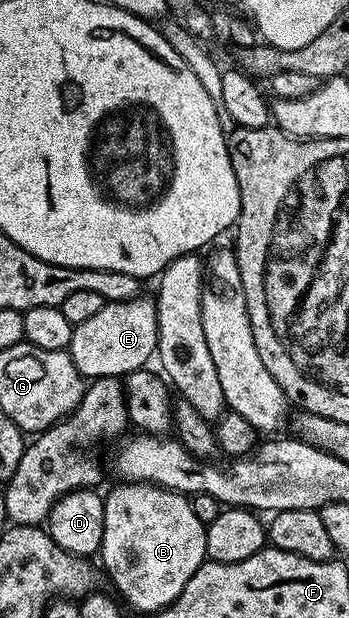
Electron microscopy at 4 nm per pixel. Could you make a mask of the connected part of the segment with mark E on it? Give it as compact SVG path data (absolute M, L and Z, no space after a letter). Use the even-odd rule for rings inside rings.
M139 295L127 301L108 301L92 319L74 326L74 334L70 340L69 355L72 363L82 372L83 378L96 377L125 378L126 374L134 373L147 364L146 361L155 356L158 347L158 312L151 298Z

